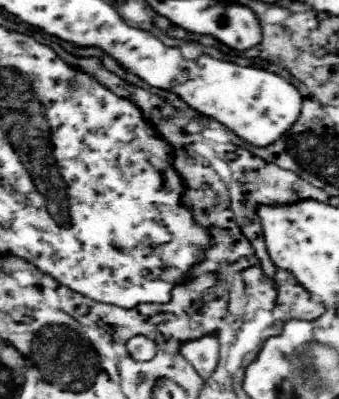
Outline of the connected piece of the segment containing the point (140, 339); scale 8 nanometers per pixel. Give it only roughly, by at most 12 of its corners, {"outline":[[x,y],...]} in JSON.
{"outline":[[135,336],[127,350],[135,360],[151,360],[157,346],[147,336]]}

